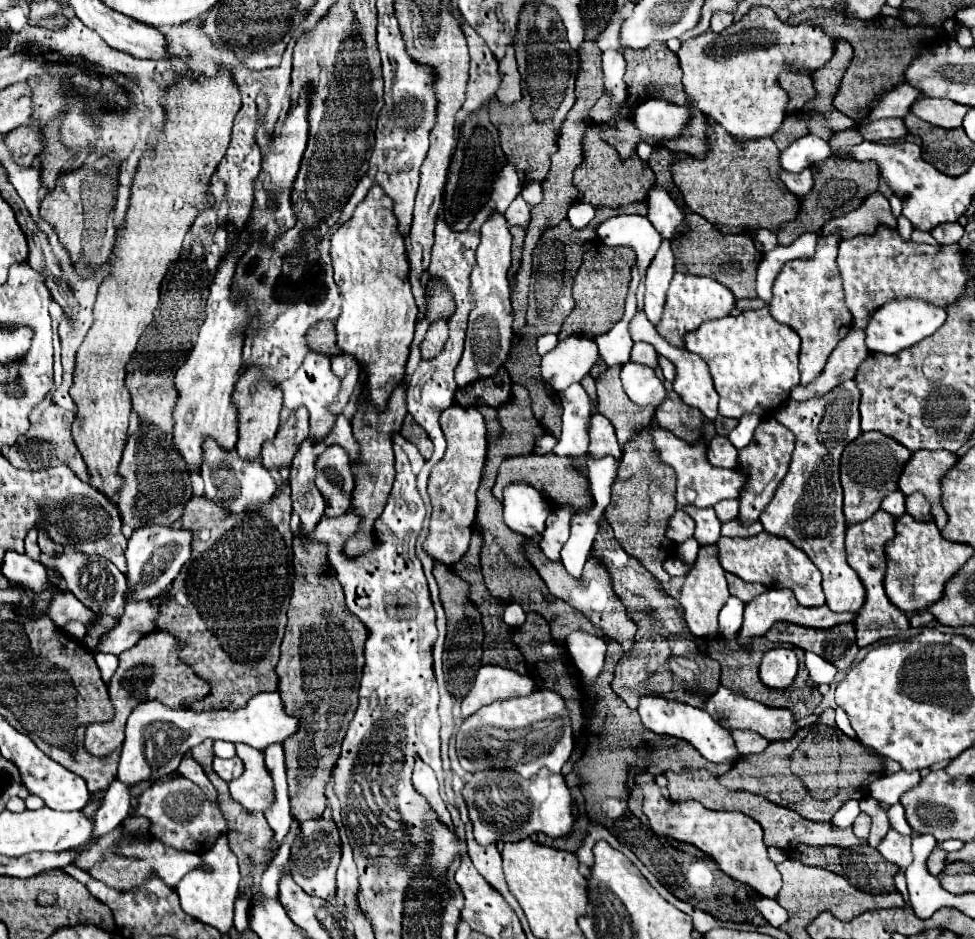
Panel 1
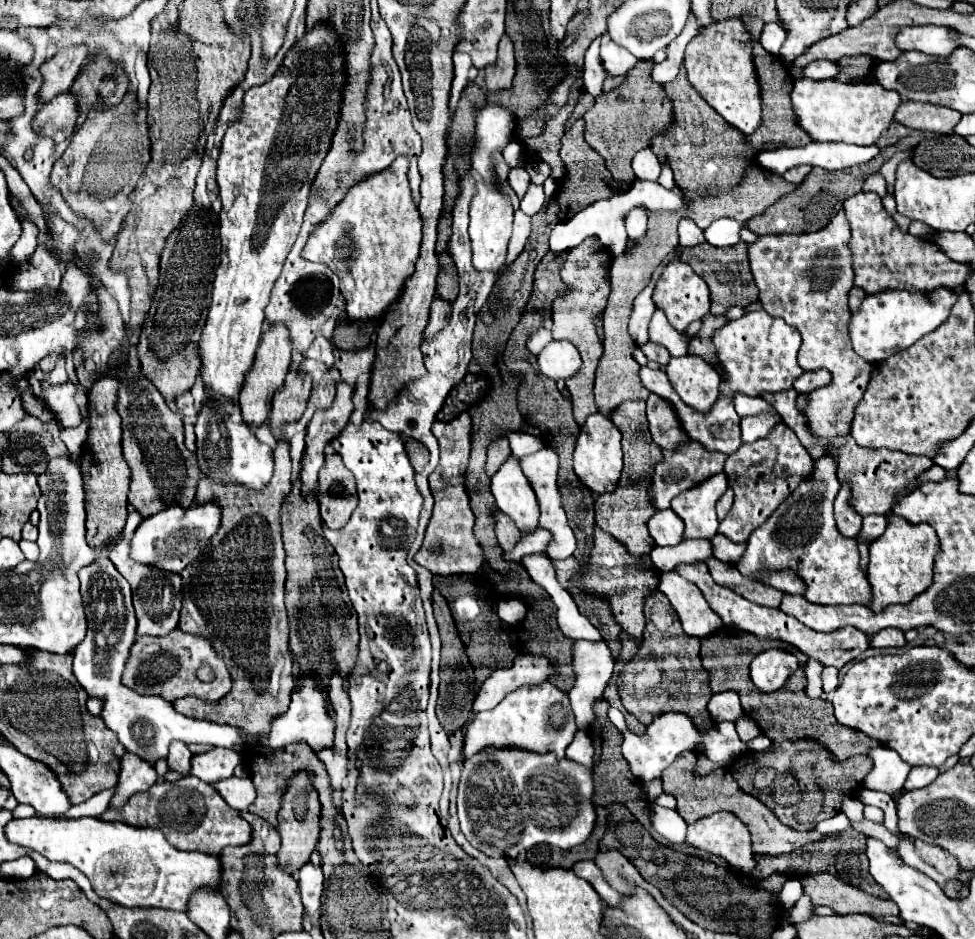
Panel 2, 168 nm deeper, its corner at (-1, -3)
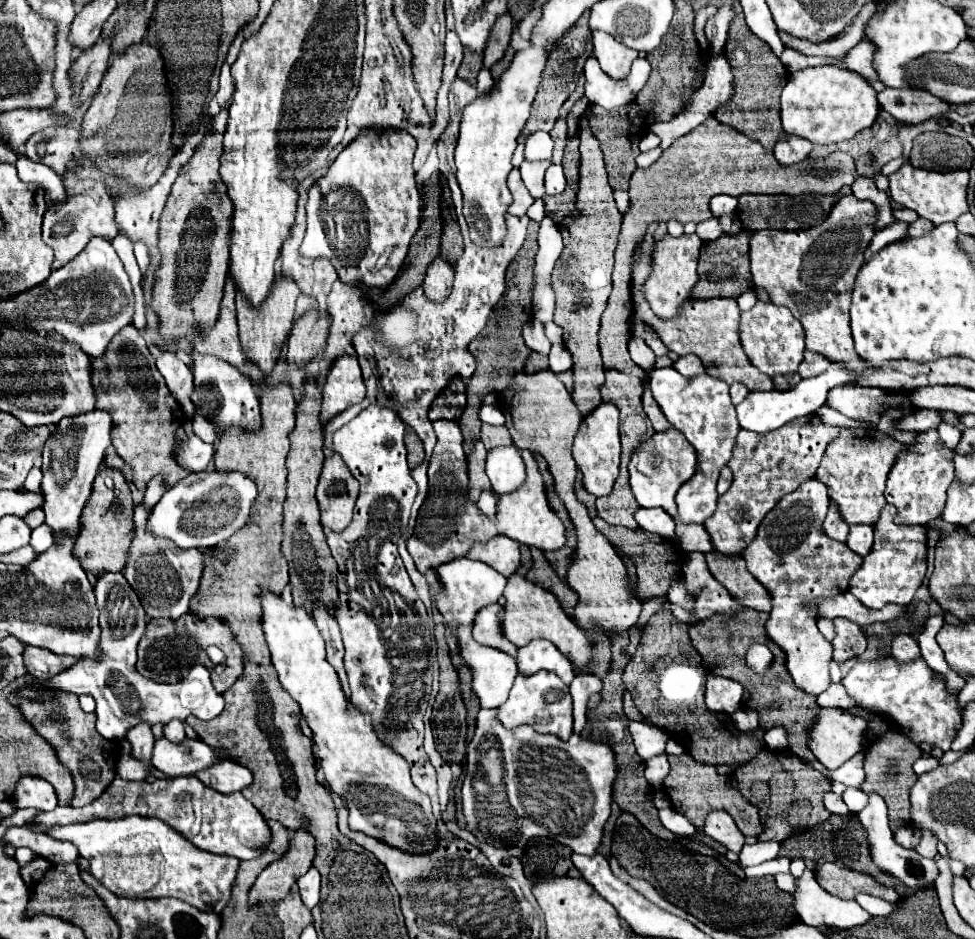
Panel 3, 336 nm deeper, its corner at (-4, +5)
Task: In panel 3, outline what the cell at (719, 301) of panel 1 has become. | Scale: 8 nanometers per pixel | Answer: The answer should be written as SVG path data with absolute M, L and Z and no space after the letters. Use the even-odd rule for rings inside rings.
M695 233L681 235L681 237L665 235L661 241L655 241L653 253L651 253L651 273L643 285L643 295L655 315L673 317L673 315L677 315L679 305L683 301L691 299L691 289L699 281L697 261L699 261L701 245L703 245L703 241Z

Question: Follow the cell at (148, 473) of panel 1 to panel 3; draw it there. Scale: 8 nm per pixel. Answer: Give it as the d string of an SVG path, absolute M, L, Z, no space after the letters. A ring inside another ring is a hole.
M127 325L123 331L119 331L119 337L113 337L113 341L107 347L107 353L101 359L93 359L93 385L97 391L97 409L105 409L113 417L113 447L115 451L125 459L127 465L133 467L133 485L141 493L145 491L145 485L151 477L157 473L163 473L165 483L171 487L189 473L175 463L173 459L173 449L175 449L175 431L187 421L181 405L177 405L177 399L171 395L171 391L165 385L163 375L155 367L155 357L151 355L145 339L137 333L133 325Z

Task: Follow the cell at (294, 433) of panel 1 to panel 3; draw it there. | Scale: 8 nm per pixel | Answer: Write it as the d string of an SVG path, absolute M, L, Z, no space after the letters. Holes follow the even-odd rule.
M311 309L299 317L291 329L287 341L287 361L295 365L305 365L317 351L323 349L331 327L331 317L327 311Z

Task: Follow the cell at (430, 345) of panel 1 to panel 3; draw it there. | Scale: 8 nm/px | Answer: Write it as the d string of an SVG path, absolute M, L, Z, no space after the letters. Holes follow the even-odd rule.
M439 255L427 267L427 275L423 281L425 295L431 301L445 301L451 293L451 285L453 285L453 265Z

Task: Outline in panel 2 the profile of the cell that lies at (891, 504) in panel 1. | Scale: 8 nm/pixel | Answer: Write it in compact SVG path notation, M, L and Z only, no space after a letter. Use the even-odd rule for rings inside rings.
M872 513L868 517L864 517L862 523L862 531L858 535L858 539L868 539L874 541L876 537L880 537L884 533L884 529L888 527L888 515L880 515L880 513Z

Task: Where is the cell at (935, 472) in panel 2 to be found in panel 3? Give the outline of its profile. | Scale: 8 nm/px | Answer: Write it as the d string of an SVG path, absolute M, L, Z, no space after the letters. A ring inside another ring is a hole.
M937 429L919 431L915 443L907 445L907 449L899 453L887 477L887 503L897 509L897 525L923 525L929 519L941 515L947 501L947 489L955 477L953 457L955 453L945 447L945 443L939 439Z

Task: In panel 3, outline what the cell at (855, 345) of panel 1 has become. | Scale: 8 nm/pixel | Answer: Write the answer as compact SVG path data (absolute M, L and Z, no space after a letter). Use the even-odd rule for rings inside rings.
M805 351L805 357L803 357L801 365L799 365L799 375L801 375L803 379L807 379L807 377L815 377L815 375L823 373L827 367L829 367L827 357L823 357L823 355L819 355L819 353Z

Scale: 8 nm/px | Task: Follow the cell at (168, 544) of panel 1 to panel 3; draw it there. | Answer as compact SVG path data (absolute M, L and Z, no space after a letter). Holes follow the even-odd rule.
M219 469L191 473L183 481L169 487L161 501L153 507L147 531L171 539L181 549L209 549L211 545L219 545L243 529L243 525L247 525L255 497L255 483L243 473Z

